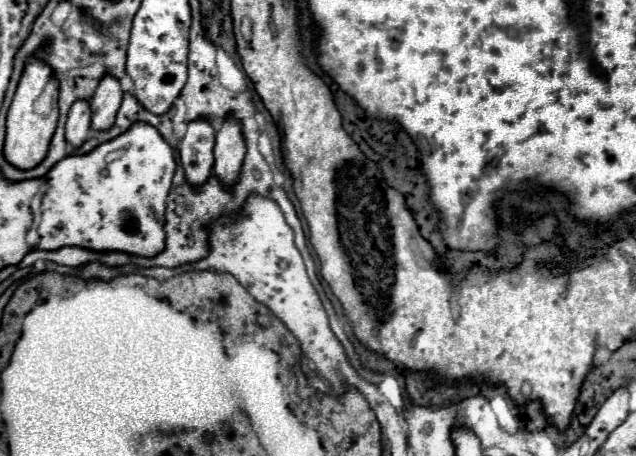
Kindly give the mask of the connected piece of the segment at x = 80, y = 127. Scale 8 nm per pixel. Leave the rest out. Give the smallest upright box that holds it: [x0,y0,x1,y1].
[66,101,90,149]

